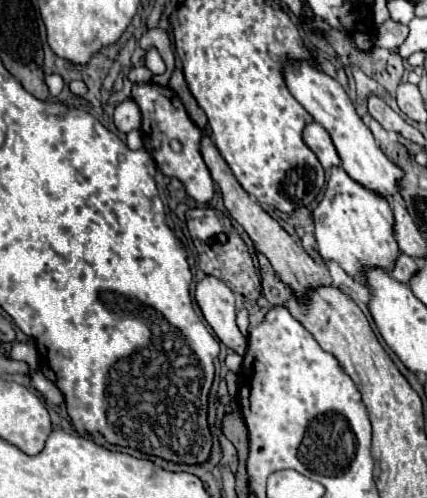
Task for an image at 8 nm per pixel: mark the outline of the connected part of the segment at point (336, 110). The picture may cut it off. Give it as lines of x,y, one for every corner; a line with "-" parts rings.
288,62
288,64
284,64
284,78
286,78
288,90
292,92
292,96
332,136
332,142
338,150
338,156
342,160
342,168
346,170
346,174
352,180
356,180
358,184
362,184
364,188
376,192
378,196
388,198
388,196
398,194
400,192
400,182
404,178
402,168
396,166
394,162
390,162
384,156
384,152
378,148
372,132
360,120
360,116
356,114
356,110
354,110
348,94
344,92
344,88
334,78
324,74
322,70
312,68
308,62

